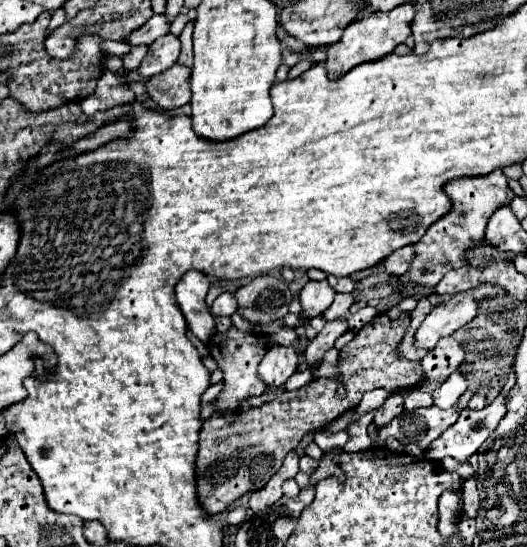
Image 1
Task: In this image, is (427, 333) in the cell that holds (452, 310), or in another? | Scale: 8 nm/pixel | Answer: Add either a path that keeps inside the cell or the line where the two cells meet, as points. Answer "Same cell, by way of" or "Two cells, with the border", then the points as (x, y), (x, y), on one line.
Same cell, by way of (440, 320)

